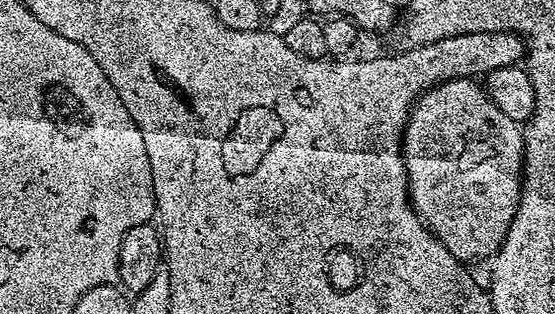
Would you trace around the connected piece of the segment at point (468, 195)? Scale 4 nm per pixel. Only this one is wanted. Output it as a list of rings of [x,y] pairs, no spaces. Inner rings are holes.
[[[452,79],[447,83],[440,83],[436,87],[430,87],[424,94],[419,95],[414,102],[414,108],[410,110],[410,116],[406,122],[406,133],[402,136],[402,160],[406,166],[406,185],[410,188],[410,205],[418,214],[435,237],[452,253],[452,257],[463,261],[470,259],[482,259],[493,256],[502,244],[508,231],[508,225],[518,208],[518,198],[522,192],[522,127],[512,117],[504,117],[500,109],[488,98],[481,82],[469,79]]]

